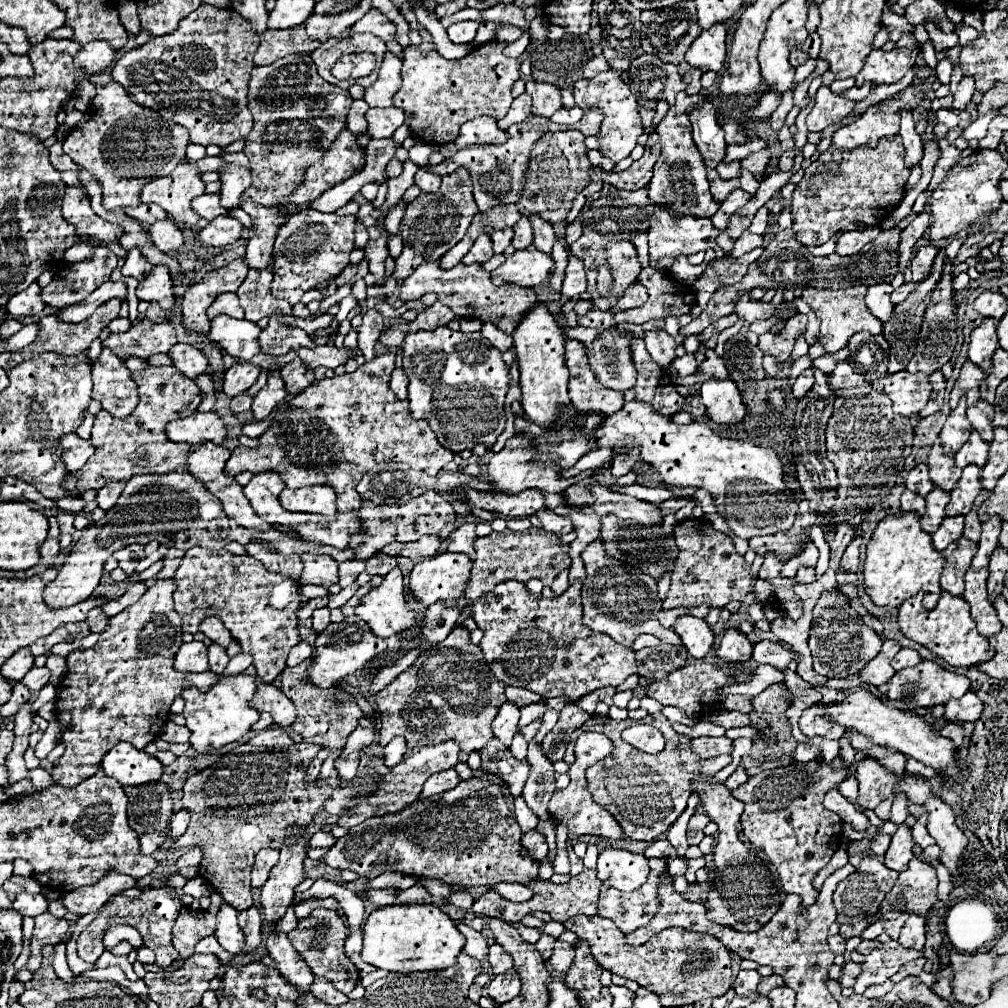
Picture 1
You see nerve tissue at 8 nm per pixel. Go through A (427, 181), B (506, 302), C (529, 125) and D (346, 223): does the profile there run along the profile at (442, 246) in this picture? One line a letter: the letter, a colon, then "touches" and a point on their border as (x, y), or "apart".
A: touches (437, 190)
B: touches (417, 268)
C: touches (471, 183)
D: apart

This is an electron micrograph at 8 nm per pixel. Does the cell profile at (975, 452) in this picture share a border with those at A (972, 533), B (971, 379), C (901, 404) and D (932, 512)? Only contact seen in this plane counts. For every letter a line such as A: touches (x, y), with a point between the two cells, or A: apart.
A: apart
B: apart
C: apart
D: apart

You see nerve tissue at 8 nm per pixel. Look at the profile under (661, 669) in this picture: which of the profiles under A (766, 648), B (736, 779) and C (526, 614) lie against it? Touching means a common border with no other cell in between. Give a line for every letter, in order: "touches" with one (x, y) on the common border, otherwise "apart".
A: apart
B: apart
C: touches (636, 662)

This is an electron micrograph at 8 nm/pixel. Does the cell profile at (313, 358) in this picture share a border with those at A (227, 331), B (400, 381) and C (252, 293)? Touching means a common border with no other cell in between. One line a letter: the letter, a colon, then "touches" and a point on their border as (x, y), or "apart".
A: apart
B: apart
C: apart

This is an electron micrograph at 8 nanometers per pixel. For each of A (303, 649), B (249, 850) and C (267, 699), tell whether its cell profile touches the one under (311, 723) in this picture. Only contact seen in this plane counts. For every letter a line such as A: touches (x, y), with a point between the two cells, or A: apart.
A: touches (300, 663)
B: touches (311, 760)
C: touches (291, 700)

